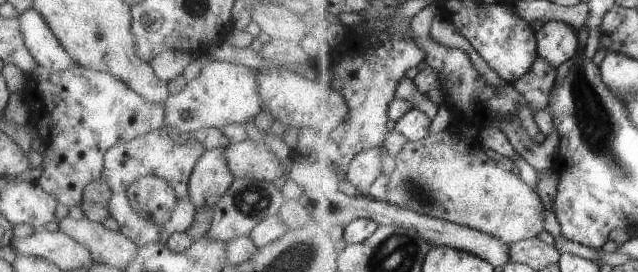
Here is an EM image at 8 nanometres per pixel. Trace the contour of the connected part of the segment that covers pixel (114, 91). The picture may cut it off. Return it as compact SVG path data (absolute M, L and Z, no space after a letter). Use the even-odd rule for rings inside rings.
M37 65L24 75L24 88L28 99L29 121L37 135L42 135L41 140L45 144L45 155L41 159L42 171L36 184L67 208L78 206L83 199L81 195L85 185L100 179L106 149L165 125L163 102L146 101L114 76L78 65L62 71Z

